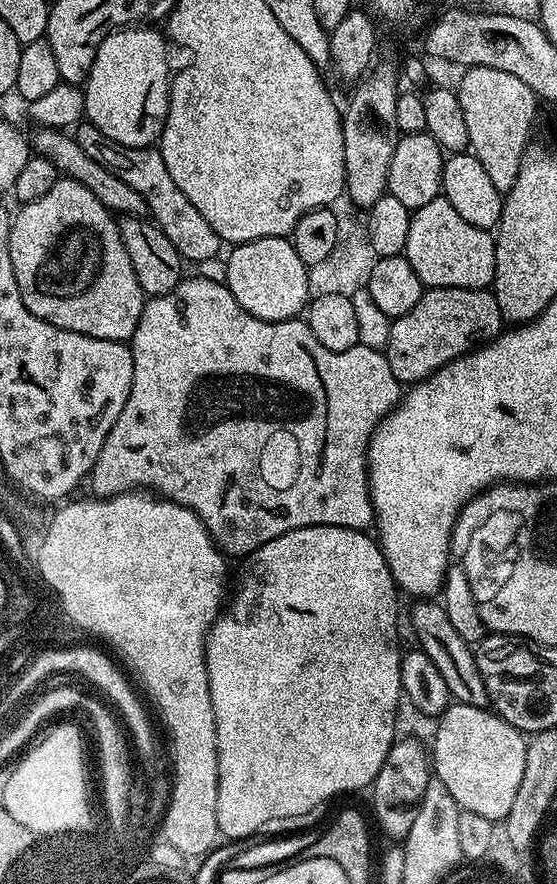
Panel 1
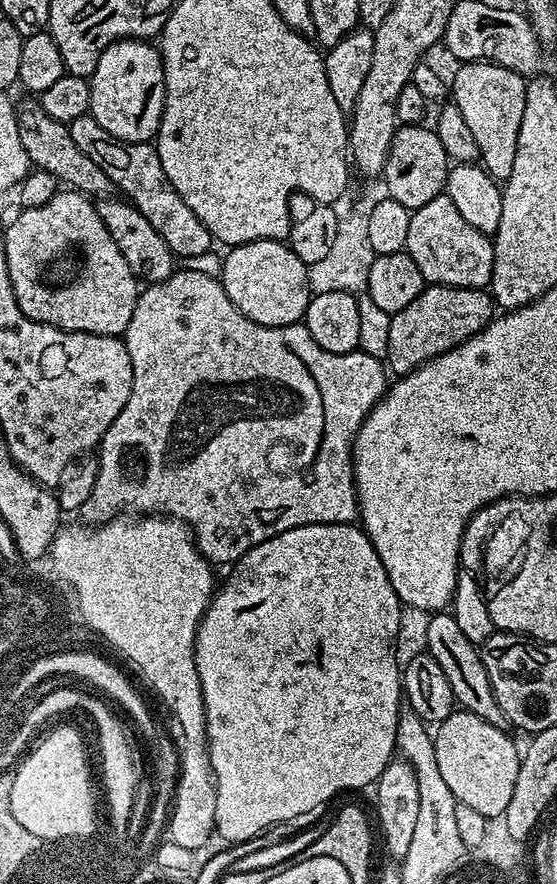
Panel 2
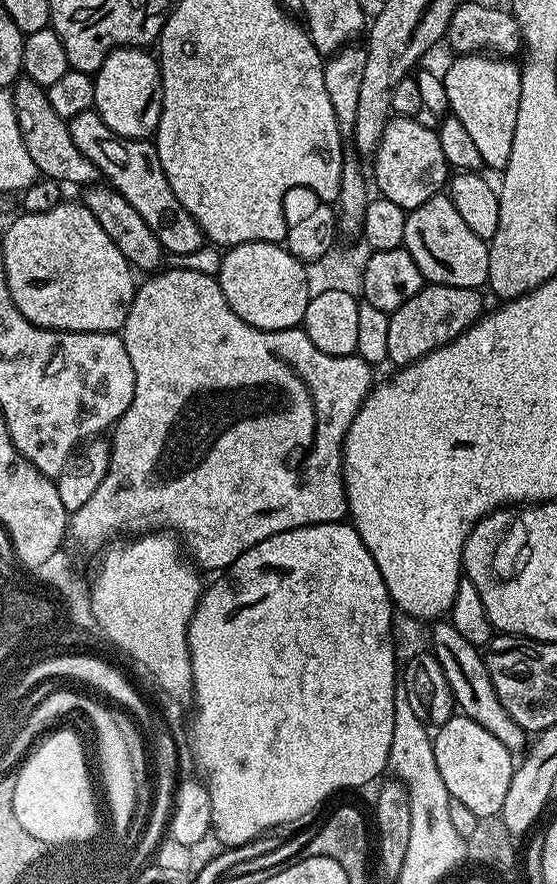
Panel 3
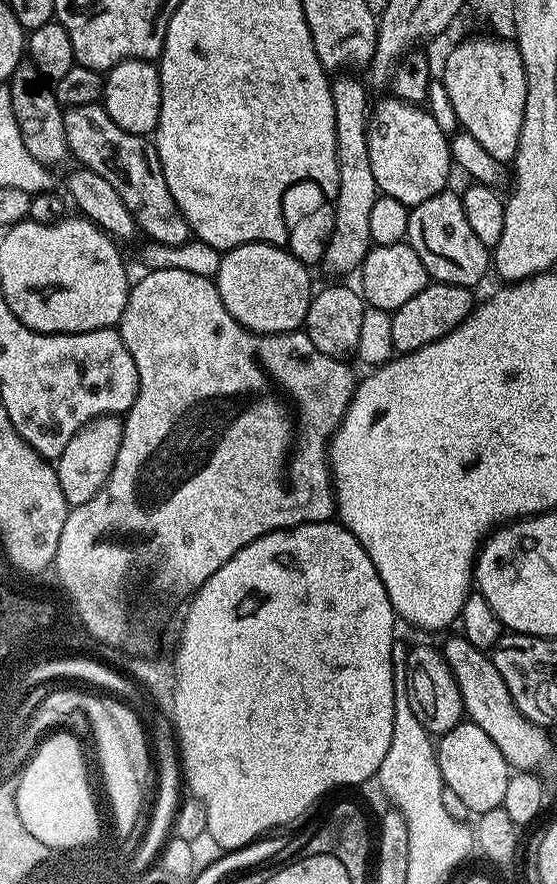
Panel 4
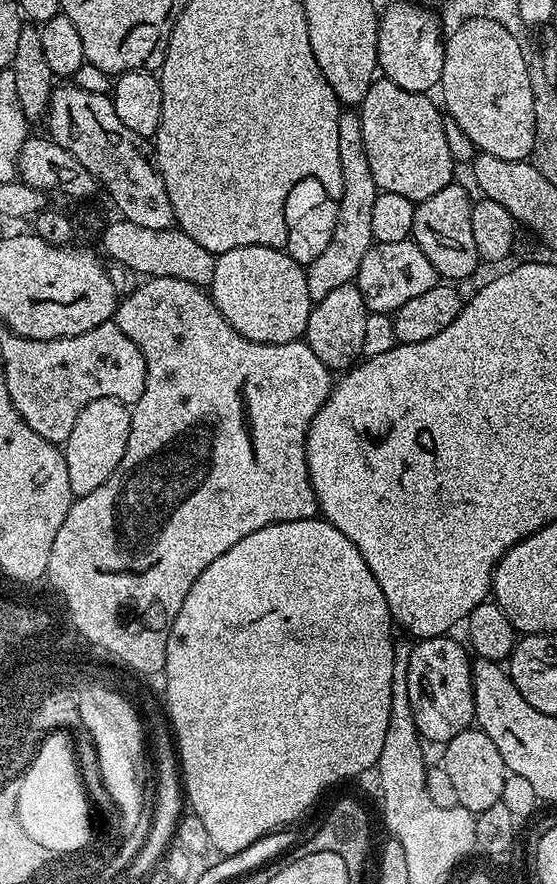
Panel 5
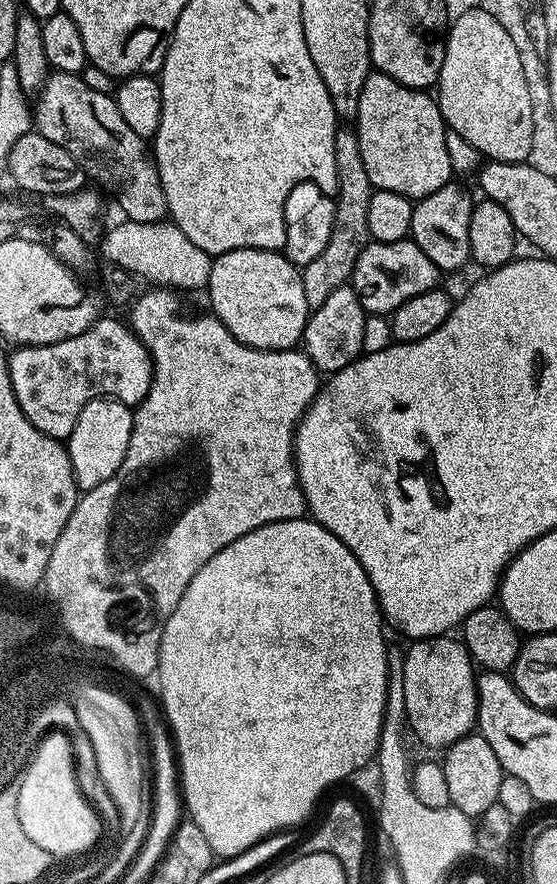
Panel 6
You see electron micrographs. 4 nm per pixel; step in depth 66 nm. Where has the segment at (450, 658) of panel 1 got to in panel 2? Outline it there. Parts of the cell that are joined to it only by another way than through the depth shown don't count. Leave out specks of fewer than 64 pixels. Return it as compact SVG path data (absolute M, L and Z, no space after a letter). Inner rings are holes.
M451 611L431 613L427 620L428 625L424 628L424 640L428 643L426 652L427 655L435 658L438 666L442 666L442 674L446 674L446 678L450 682L453 701L463 711L472 712L486 722L499 725L502 720L500 707L492 693L479 647L472 644L470 638L466 638L466 634L462 634L462 630L458 630L458 622L454 622Z

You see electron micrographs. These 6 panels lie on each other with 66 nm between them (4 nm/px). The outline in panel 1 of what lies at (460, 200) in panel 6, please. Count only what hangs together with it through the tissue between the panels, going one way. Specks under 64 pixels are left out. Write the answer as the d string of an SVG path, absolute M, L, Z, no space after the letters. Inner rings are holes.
M444 195L434 197L426 206L412 212L410 234L406 234L403 256L414 266L414 274L430 288L483 288L494 278L496 241L487 228L470 226L450 206Z

